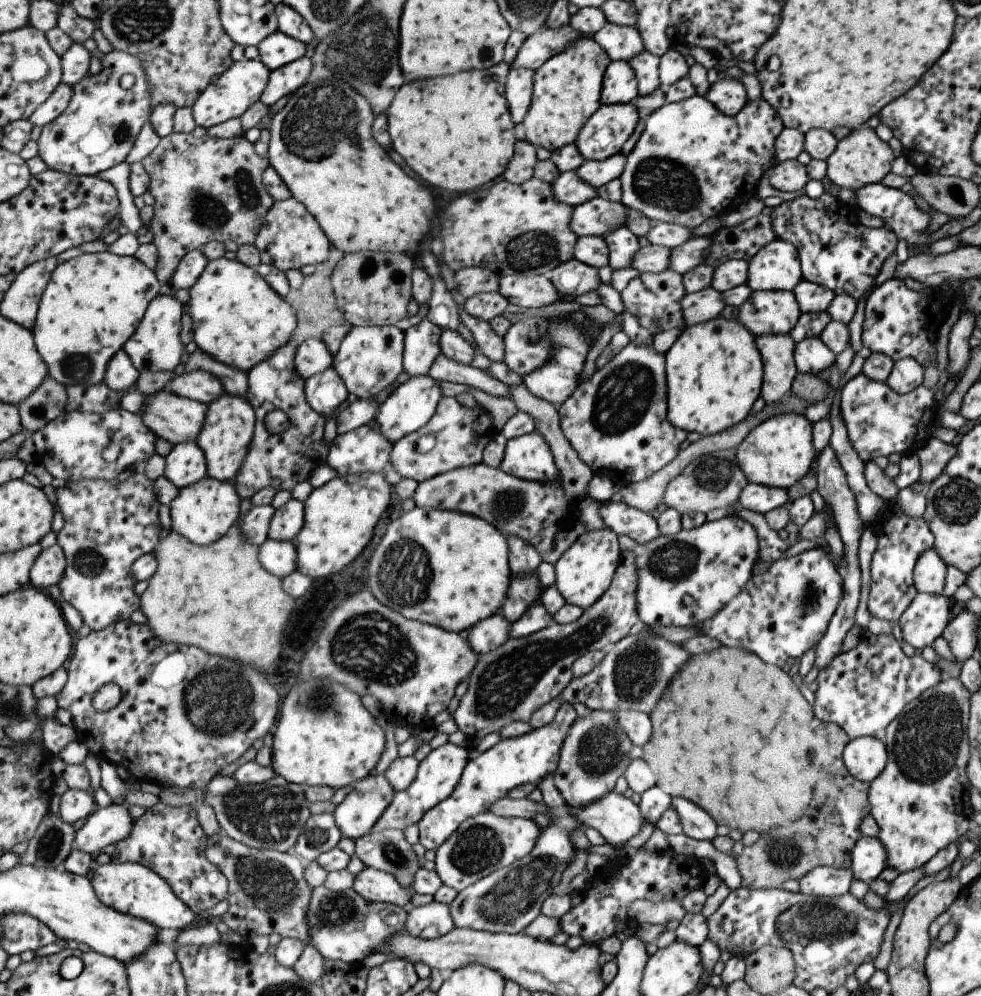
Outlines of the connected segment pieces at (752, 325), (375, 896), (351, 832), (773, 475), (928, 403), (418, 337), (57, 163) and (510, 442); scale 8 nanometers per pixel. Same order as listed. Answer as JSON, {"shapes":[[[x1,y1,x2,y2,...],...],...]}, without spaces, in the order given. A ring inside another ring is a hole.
{"shapes":[[[752,291,750,297,738,306,738,321,755,337,788,334,800,314,792,291]],[[365,866,356,875,354,889,369,902,391,903,404,908,410,906,410,890,401,888,392,874,375,867]],[[385,773,360,780,334,812,344,836,354,842,370,833,395,794]],[[789,411,756,424,735,448,736,461,749,483,788,489,812,468,816,450,812,445,812,423,804,414]],[[858,373,850,378,841,388,840,402,838,404,841,420,846,428,846,435,853,450,863,463,872,461,877,456,888,458,899,454,912,454,919,450,926,440,933,436,933,424,937,415,937,401,933,399,934,389,925,388,922,384,917,388,897,394,889,388,887,383,868,379,864,374]],[[426,317,405,330,404,369,410,376,427,375,435,359,441,354,439,335,442,328]],[[112,50,103,57,103,70,96,76,87,76,73,86,72,104,51,125,44,126,40,138,39,156,47,164,47,168,72,175,95,175,123,164,133,150,137,135,142,126,151,121,152,94,147,84,147,75,140,58,125,51],[125,74,134,76,130,88,121,86,121,78]],[[535,430,506,440,498,468,523,480,560,482,549,447]]]}

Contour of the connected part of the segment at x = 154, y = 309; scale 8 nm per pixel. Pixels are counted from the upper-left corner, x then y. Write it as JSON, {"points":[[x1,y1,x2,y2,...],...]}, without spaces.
{"points":[[159,295,149,305,140,328,132,336,132,340,124,346,135,368,140,372,150,370,177,370,183,360,184,342,182,341,182,318,185,313,185,304,177,298,168,295]]}

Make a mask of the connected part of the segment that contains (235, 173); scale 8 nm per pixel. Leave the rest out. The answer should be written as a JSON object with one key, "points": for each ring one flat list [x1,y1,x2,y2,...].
{"points":[[174,131,162,137,159,146,145,158,144,165,150,174,149,192,156,202,148,228,153,232,153,242,159,249,156,273,162,284,171,285,180,260,186,254,210,242,232,240,239,247,255,245,265,216,277,201,264,185,264,172,272,166,270,158,255,152,255,146,245,135,220,139,207,134,205,138,197,138,193,133]]}

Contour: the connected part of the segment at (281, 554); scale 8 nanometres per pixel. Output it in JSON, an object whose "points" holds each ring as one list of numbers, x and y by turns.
{"points":[[269,538,260,548,260,561,269,572,283,579,298,570,296,543]]}

